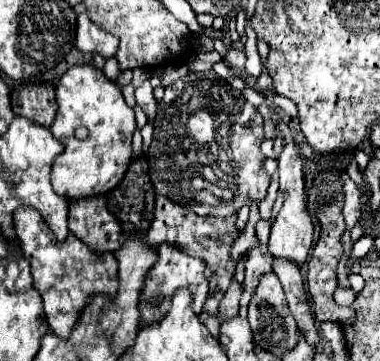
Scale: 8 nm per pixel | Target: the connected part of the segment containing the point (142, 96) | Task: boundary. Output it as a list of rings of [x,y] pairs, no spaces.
[[[144,81],[138,89],[136,89],[136,103],[144,109],[144,113],[148,115],[148,121],[154,119],[154,111],[156,111],[156,99],[152,95],[152,85],[148,81]]]

